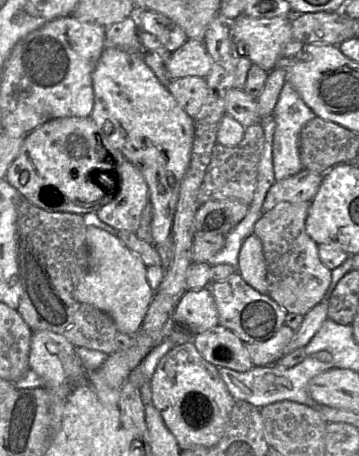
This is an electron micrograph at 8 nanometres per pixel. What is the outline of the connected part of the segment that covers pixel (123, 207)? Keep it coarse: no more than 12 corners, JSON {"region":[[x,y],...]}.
{"region":[[123,155],[117,191],[97,210],[105,224],[135,233],[149,202],[140,170]]}

